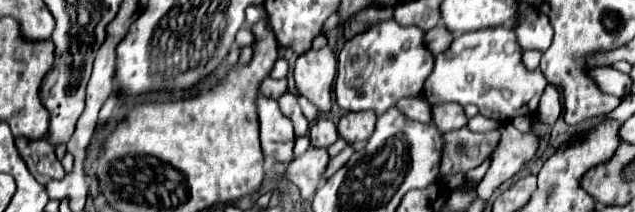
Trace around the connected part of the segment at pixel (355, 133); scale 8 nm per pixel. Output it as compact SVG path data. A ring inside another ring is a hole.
M370 110L366 112L348 112L340 118L338 122L338 134L346 140L346 142L364 142L370 138L370 134L374 132L378 116L370 114Z

